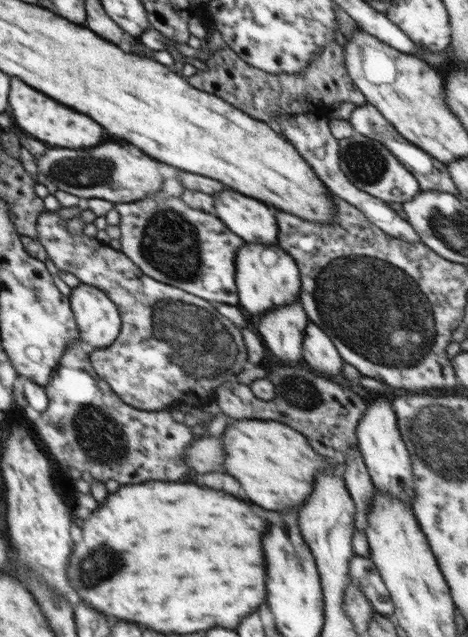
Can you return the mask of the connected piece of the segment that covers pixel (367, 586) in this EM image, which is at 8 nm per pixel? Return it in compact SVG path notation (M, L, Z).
M354 554L349 568L349 584L360 588L375 612L392 618L394 604L375 563L370 558Z

